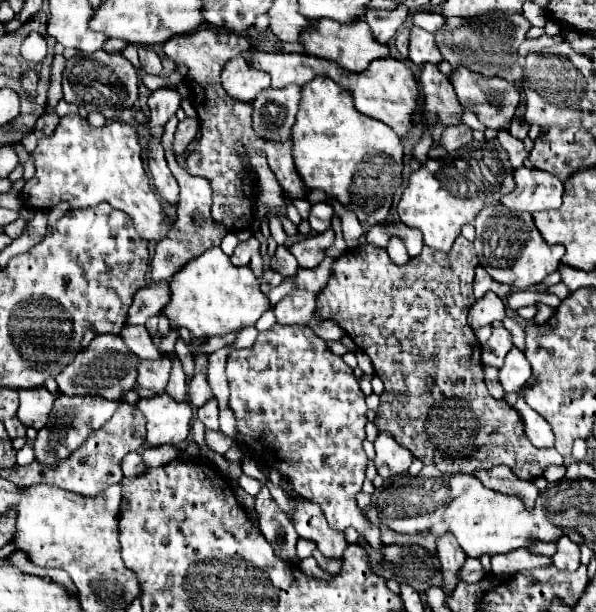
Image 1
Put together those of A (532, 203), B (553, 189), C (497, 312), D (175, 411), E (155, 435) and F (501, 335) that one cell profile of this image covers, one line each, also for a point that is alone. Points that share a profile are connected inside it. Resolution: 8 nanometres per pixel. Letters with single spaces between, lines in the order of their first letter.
A B
C
D E
F

